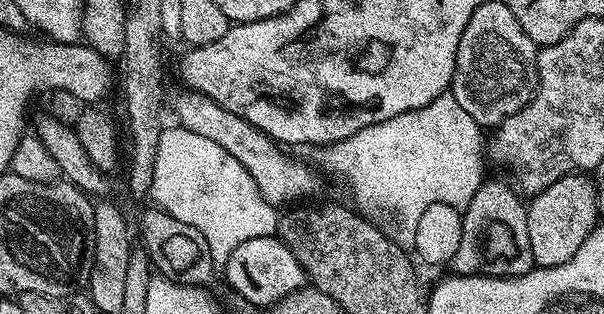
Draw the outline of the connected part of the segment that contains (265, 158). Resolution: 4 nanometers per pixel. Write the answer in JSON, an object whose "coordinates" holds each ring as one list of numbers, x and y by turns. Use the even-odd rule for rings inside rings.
{"coordinates":[[182,90,174,100,174,116,178,119,175,121,192,134,200,134,200,138,208,138,208,142,216,142,218,146,228,150,244,166,244,170,248,170,262,195,271,202,298,200,301,196,308,195,318,184,318,176,312,169,285,156,282,153,285,151,275,141,259,132,243,116,224,110,215,100,203,96,197,90]]}

